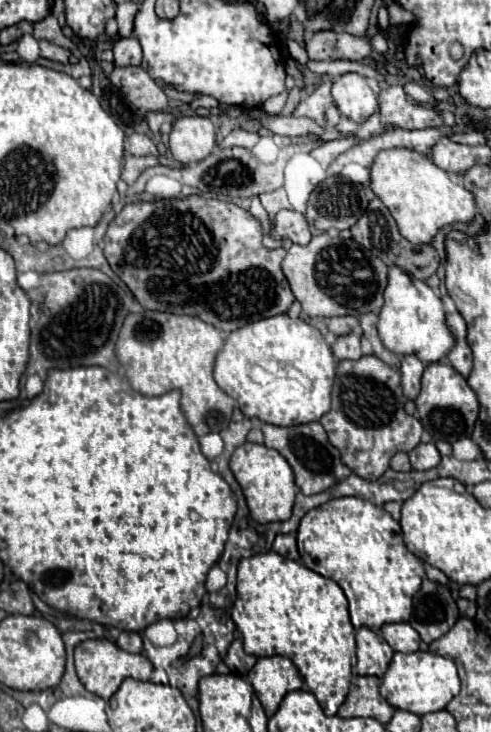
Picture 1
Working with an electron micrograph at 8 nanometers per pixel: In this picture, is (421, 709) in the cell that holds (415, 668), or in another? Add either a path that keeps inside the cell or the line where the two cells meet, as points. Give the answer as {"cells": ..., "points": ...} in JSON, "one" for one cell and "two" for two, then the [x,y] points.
{"cells":"one","points":[[428,674],[424,707]]}

